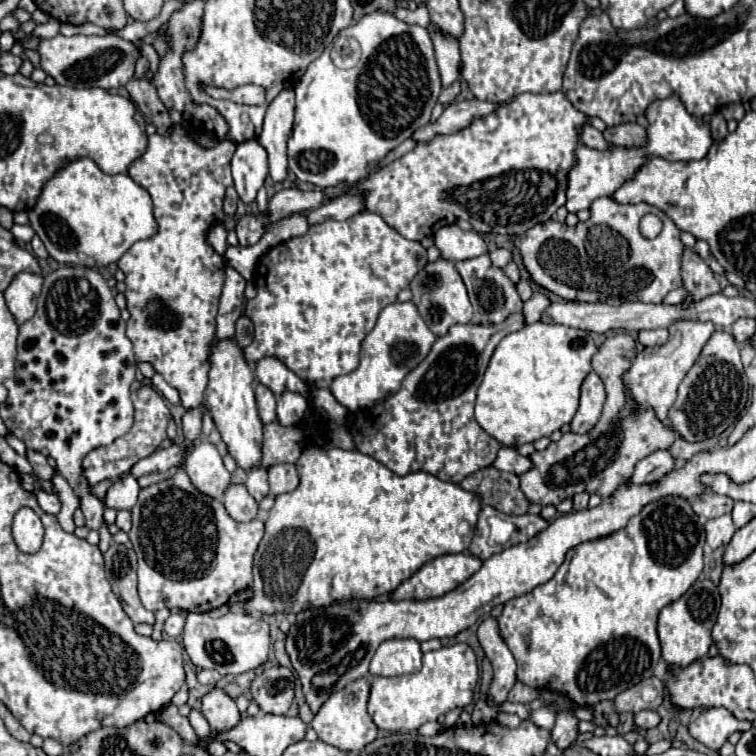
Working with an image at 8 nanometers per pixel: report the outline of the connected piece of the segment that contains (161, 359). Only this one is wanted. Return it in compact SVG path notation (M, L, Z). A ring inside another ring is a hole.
M174 125L172 135L168 137L150 135L146 153L128 169L128 175L140 187L144 187L154 201L154 219L158 223L158 231L148 239L136 241L118 261L118 267L126 275L124 293L130 311L126 335L134 343L136 361L150 363L156 373L176 387L186 409L198 407L204 401L204 391L208 385L210 351L216 339L216 311L224 283L224 257L208 245L208 229L212 227L214 219L224 219L222 201L226 187L232 185L230 159L234 151L236 145L232 141L220 141L216 147L206 149L198 145L182 125Z

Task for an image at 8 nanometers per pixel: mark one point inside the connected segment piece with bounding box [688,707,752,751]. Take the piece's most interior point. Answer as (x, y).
(711, 727)

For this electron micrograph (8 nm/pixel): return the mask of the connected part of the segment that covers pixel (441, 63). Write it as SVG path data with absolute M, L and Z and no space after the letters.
M434 25L428 27L430 37L434 41L436 49L436 63L440 67L440 77L442 77L442 87L448 87L452 81L460 77L460 47L454 37L442 35Z

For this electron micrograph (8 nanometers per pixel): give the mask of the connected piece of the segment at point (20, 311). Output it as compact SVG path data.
M20 273L14 277L10 287L4 291L6 305L18 325L22 325L24 321L30 321L34 317L36 301L38 301L40 289L42 289L42 281L44 281L42 275Z

